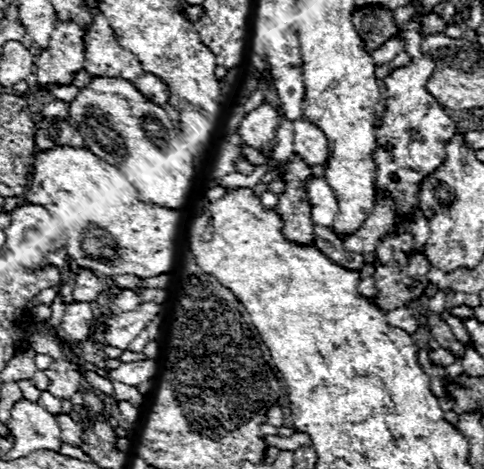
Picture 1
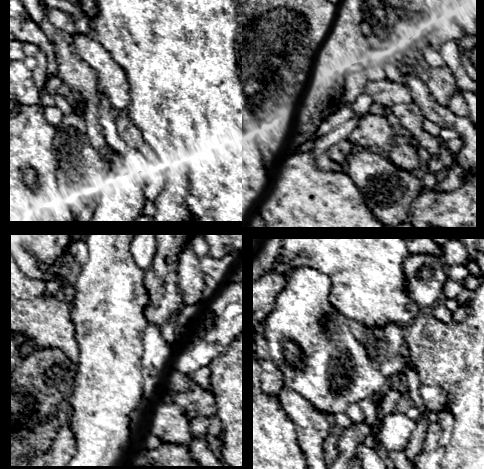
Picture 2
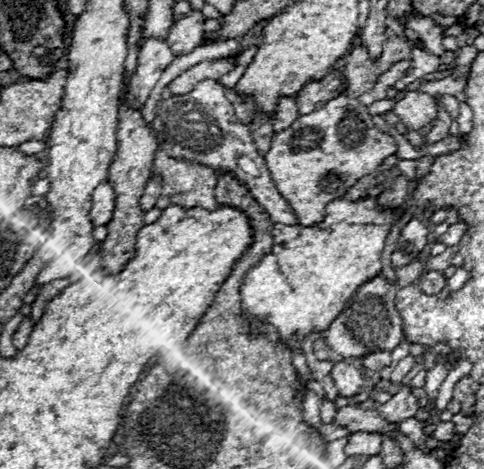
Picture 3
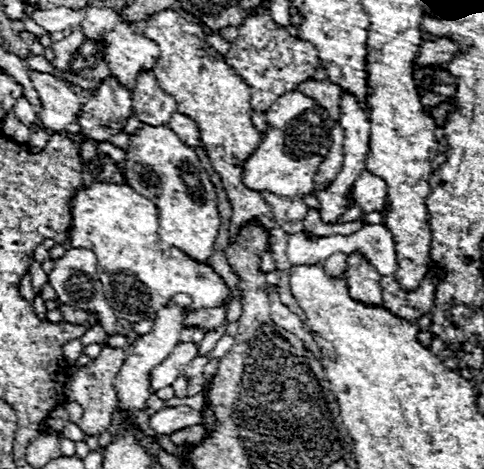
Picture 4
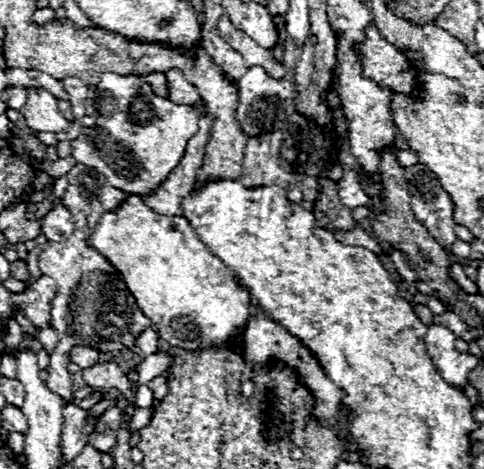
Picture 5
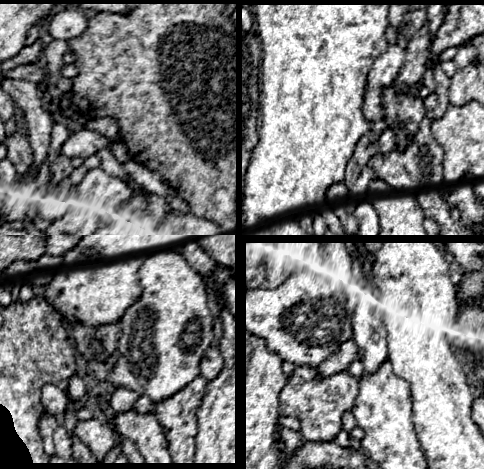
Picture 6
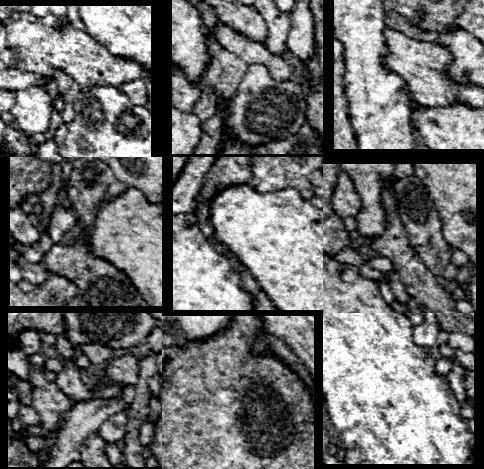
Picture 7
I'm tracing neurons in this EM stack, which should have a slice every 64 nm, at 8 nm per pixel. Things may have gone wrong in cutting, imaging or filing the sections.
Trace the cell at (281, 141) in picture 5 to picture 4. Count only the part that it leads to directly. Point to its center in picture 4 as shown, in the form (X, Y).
(290, 214)

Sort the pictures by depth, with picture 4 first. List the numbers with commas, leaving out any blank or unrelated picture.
4, 1, 6, 2, 3, 7, 5

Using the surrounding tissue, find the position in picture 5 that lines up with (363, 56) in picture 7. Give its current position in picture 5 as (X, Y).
(356, 60)

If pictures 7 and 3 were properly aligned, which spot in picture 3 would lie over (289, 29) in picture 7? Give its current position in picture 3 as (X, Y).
(172, 46)

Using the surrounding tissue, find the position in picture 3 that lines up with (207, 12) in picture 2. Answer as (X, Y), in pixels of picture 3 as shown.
(76, 434)

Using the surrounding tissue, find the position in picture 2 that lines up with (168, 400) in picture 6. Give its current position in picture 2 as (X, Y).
(321, 406)

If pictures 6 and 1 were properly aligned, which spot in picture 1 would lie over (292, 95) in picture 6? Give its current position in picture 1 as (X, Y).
(292, 324)

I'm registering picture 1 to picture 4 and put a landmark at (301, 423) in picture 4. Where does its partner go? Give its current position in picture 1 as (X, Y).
(233, 368)

